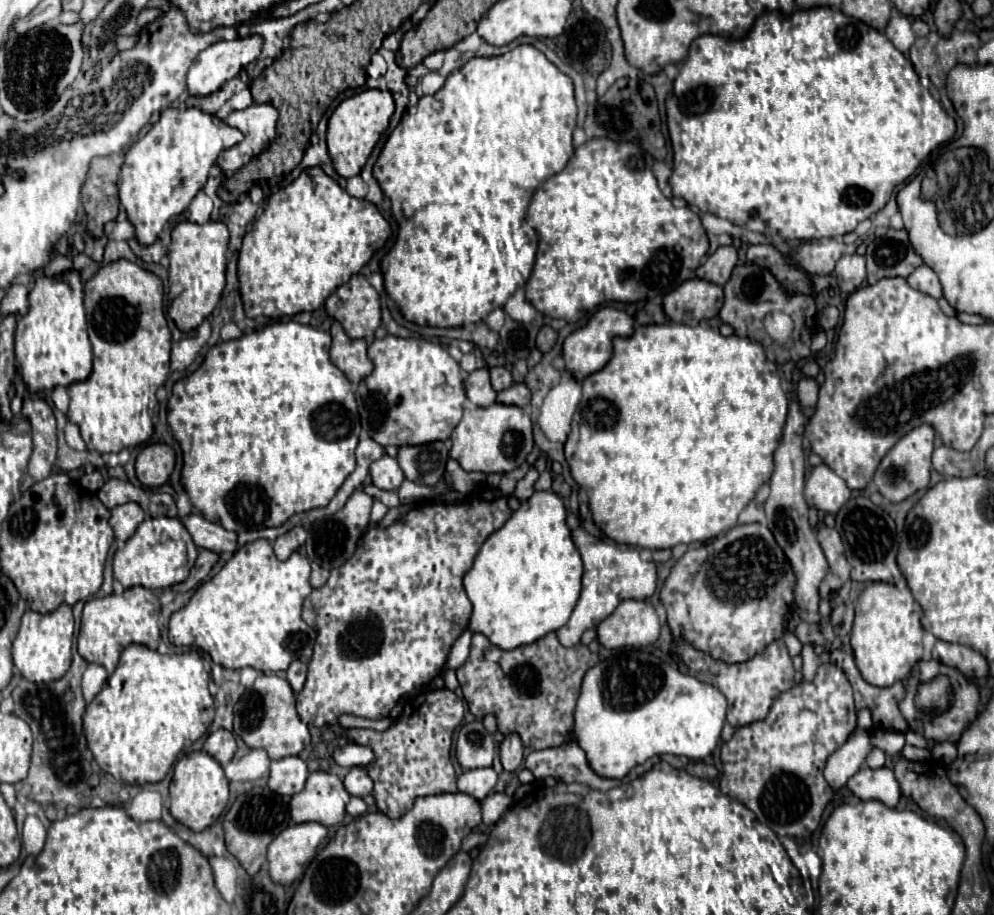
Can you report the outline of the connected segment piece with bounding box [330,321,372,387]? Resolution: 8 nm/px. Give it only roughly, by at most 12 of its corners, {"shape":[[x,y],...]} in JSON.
{"shape":[[336,321],[330,359],[356,387],[372,373],[364,339]]}

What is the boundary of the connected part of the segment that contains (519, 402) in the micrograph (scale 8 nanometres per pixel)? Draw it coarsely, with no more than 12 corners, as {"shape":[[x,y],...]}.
{"shape":[[524,383],[498,393],[498,403],[526,407],[530,391]]}

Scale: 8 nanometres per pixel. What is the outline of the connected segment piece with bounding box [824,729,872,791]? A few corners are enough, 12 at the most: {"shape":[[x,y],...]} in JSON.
{"shape":[[856,729],[824,767],[838,791],[860,769],[872,749],[868,733]]}

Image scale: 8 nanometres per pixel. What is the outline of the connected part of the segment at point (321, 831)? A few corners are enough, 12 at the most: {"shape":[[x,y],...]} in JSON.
{"shape":[[286,827],[268,845],[274,883],[290,885],[328,829]]}

